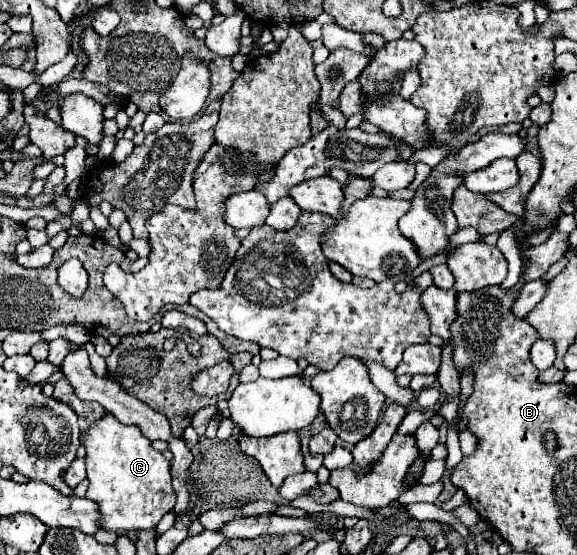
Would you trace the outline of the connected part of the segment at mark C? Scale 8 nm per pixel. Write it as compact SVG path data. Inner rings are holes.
M112 413L96 419L84 433L82 445L86 447L86 471L88 471L88 493L86 497L100 505L100 527L108 531L130 531L130 529L152 529L158 521L174 507L176 495L172 491L170 461L152 447L152 441L146 439L136 425L120 423Z

